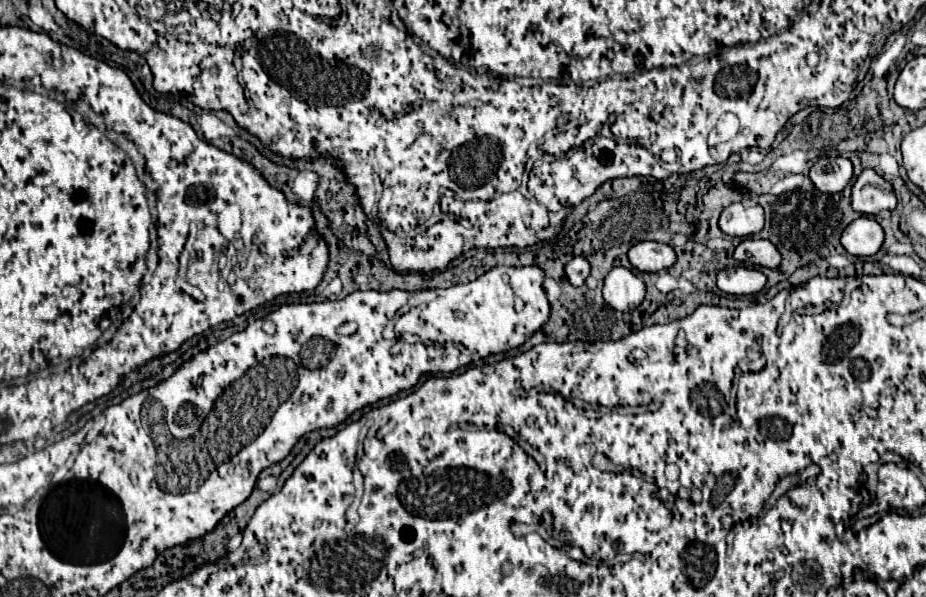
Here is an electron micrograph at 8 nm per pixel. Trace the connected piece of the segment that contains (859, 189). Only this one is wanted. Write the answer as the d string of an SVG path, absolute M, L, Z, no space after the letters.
M864 170L852 186L852 206L862 214L878 214L882 210L896 208L896 194L890 182L886 182L874 170Z

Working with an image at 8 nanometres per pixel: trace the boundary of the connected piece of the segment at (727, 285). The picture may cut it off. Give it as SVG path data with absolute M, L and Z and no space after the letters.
M736 266L724 268L718 272L716 286L726 294L754 294L760 292L766 284L766 276L756 268Z

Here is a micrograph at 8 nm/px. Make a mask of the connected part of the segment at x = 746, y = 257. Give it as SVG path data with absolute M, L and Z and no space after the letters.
M748 238L742 240L736 246L734 258L744 262L744 264L752 264L752 266L766 266L766 268L778 268L780 266L780 252L778 248L770 242L770 240L756 240L756 238Z

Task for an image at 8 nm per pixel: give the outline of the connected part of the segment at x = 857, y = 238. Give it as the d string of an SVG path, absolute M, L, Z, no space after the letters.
M860 216L852 224L848 224L840 240L842 246L854 256L874 256L884 242L884 232L876 220Z

